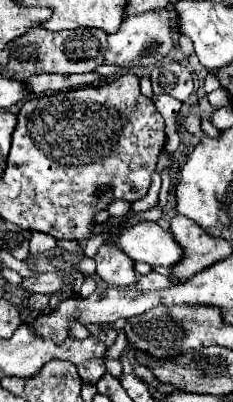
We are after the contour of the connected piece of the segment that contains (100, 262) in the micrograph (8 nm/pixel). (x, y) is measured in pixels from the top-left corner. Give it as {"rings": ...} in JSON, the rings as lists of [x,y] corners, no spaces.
{"rings":[[[101,245],[97,255],[95,255],[95,273],[109,285],[115,287],[127,287],[127,285],[135,285],[137,277],[133,271],[133,263],[125,261],[125,257],[121,257],[121,253],[117,253],[117,249],[109,249],[109,245]]]}

